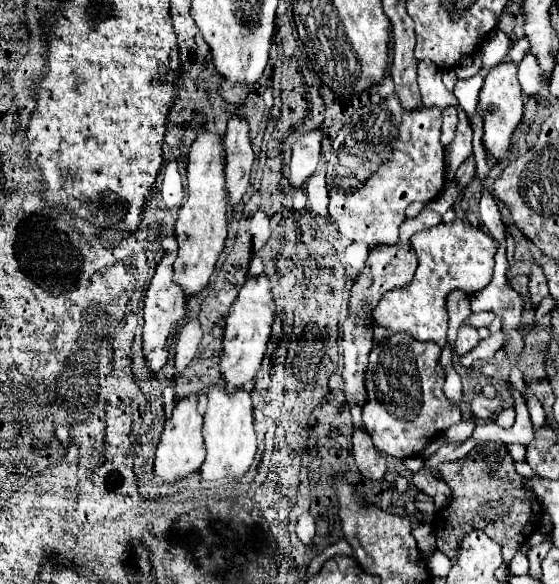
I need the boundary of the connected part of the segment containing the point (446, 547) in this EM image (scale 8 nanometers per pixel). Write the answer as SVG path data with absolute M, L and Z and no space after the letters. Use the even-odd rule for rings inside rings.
M477 444L465 458L445 462L439 466L439 470L453 494L451 502L433 518L437 550L449 556L449 560L455 560L465 534L483 530L493 542L501 546L503 560L511 562L515 552L519 552L519 548L523 546L525 538L539 528L543 508L537 496L529 488L525 488L523 476L515 472L515 460L509 456L507 444Z

